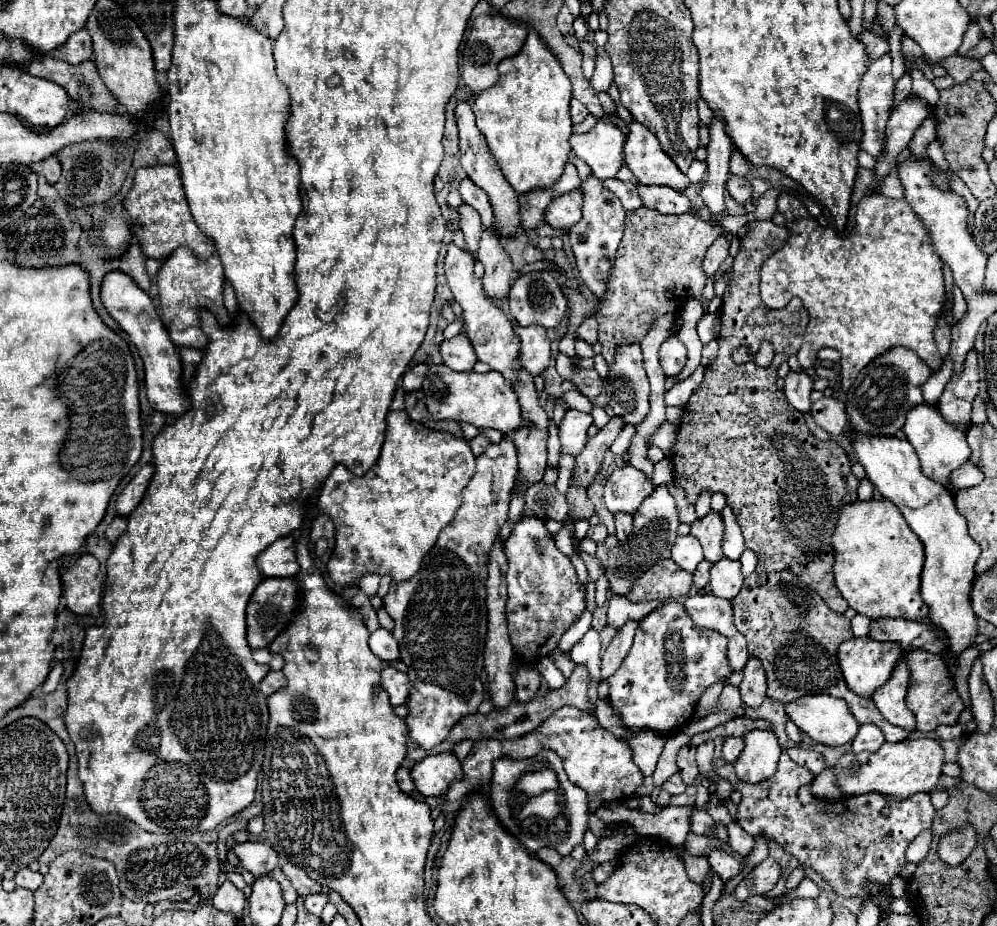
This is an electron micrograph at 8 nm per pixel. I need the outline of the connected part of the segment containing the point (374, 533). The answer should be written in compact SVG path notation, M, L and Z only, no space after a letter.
M391 411L387 415L387 435L381 457L369 473L355 477L343 465L337 465L319 493L317 507L333 519L337 531L335 551L327 563L329 577L337 585L357 585L365 573L389 575L393 581L411 579L419 571L427 551L437 543L441 529L449 525L455 511L461 507L461 493L475 471L476 457L467 441L449 433L431 431L413 421L405 411Z

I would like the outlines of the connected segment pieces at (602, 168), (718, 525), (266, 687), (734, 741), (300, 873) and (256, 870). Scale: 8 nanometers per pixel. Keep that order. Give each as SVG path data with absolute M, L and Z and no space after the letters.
M599 121L589 133L571 135L571 149L591 167L597 179L613 179L623 165L625 133L609 121Z
M711 511L705 519L697 519L691 525L691 535L699 539L701 547L703 547L703 555L705 561L717 563L719 559L723 559L723 551L721 551L721 539L723 539L723 517L717 515L715 511Z
M271 671L263 681L261 681L261 693L265 693L265 697L281 691L287 685L287 679L281 671Z
M727 737L725 745L723 745L723 759L729 761L729 763L735 763L737 757L741 755L743 747L745 747L743 739L739 739L739 737Z
M283 865L283 871L285 871L285 875L291 879L291 883L293 883L293 887L297 889L297 893L301 895L301 897L307 897L307 895L313 895L313 893L323 893L323 887L317 883L317 881L313 881L303 869L299 869L297 865Z
M239 843L235 847L235 855L241 867L255 879L265 877L279 867L279 855L267 843Z

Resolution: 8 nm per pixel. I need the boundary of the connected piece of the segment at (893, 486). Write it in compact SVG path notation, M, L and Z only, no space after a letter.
M849 431L849 437L853 441L853 449L855 449L859 463L867 471L867 479L879 489L879 493L885 499L889 499L891 503L895 503L899 507L899 511L903 513L911 531L917 533L919 541L925 547L925 565L923 565L923 573L921 573L921 597L923 597L925 605L929 607L929 613L927 613L929 623L945 633L947 651L953 655L953 665L949 665L949 667L955 667L957 665L955 661L969 645L973 645L973 639L977 637L977 631L979 631L977 615L971 607L971 587L973 587L973 579L975 579L975 563L981 555L981 549L969 537L965 517L961 517L961 513L955 509L951 491L945 485L937 485L935 481L929 481L921 473L917 453L909 441L901 441L897 437L869 437L869 435L861 435L861 433L853 433L853 431Z

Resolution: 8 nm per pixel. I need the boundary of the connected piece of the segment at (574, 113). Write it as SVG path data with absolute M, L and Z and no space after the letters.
M571 99L571 117L573 117L573 123L581 123L585 117L589 115L589 111L585 109L585 105L581 105L581 101L577 99Z

